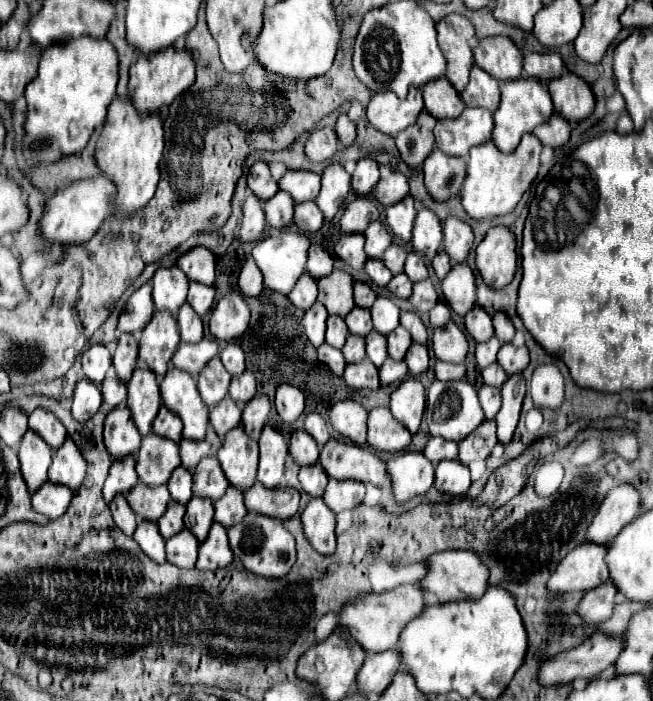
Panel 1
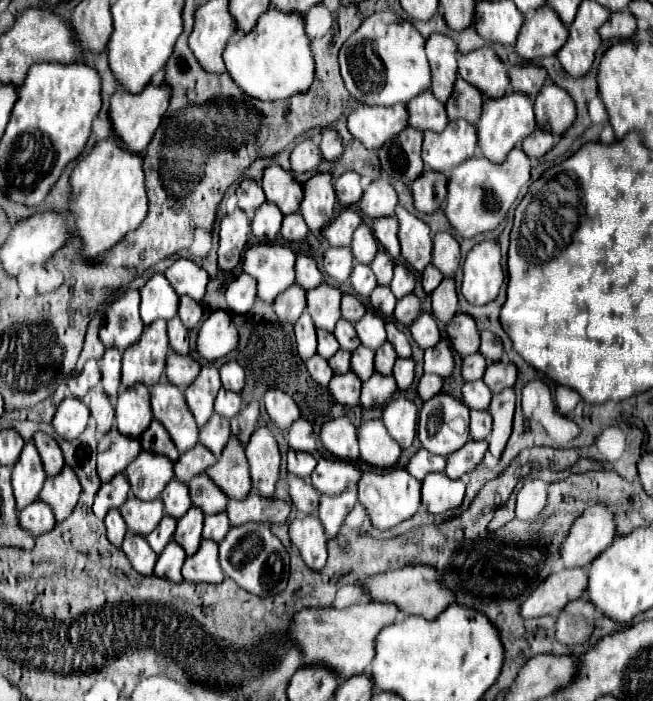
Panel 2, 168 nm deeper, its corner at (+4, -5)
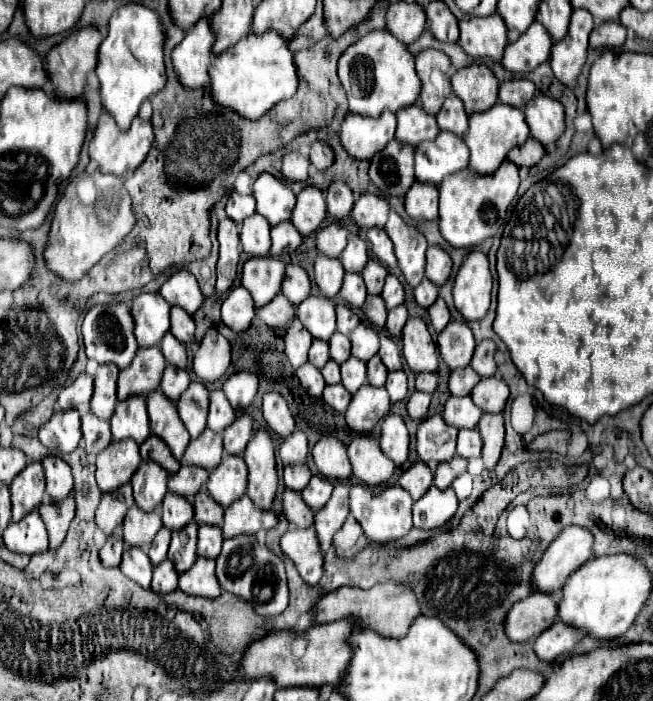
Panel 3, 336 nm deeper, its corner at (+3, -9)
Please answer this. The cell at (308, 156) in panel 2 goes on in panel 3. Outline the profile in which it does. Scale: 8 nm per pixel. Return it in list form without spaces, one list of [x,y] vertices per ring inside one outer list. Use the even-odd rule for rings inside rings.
[[[287,152],[283,156],[283,166],[281,166],[281,174],[287,180],[307,180],[309,178],[309,158],[303,156],[301,152]]]

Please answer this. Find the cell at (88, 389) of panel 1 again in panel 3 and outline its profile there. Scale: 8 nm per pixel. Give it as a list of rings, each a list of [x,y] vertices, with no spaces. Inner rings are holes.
[[[57,410],[51,420],[39,430],[41,444],[59,452],[73,452],[79,446],[81,438],[81,418],[77,410]]]

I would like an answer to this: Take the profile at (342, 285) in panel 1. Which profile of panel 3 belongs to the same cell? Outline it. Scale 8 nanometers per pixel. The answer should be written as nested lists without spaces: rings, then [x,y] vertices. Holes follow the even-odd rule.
[[[309,296],[297,306],[297,318],[313,338],[329,340],[335,332],[335,304],[325,296]]]

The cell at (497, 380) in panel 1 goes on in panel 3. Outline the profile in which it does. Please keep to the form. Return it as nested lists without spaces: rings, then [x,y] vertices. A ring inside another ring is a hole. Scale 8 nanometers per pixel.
[[[451,396],[445,402],[443,408],[443,416],[449,424],[457,426],[459,430],[463,428],[477,428],[477,422],[481,418],[481,408],[477,408],[477,404],[473,404],[471,396]]]

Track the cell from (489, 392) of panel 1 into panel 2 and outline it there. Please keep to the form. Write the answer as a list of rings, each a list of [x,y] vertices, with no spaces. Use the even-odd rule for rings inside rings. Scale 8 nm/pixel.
[[[488,410],[470,412],[470,440],[486,440],[490,436],[492,418]]]

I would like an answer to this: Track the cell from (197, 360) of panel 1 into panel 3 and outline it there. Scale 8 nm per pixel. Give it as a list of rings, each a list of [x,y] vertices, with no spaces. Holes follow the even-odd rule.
[[[167,364],[163,378],[161,378],[161,390],[165,392],[165,396],[169,396],[173,402],[177,402],[189,384],[191,384],[191,378],[189,378],[187,370],[173,368],[171,364]]]

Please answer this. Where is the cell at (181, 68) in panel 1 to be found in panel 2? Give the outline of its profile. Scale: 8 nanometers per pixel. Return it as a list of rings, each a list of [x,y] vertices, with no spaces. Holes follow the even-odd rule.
[[[148,84],[148,88],[144,88],[144,92],[140,94],[128,94],[124,88],[118,88],[110,100],[110,122],[116,140],[120,140],[120,146],[128,148],[128,152],[144,152],[156,128],[162,122],[162,116],[168,108],[168,100],[170,100],[170,88],[166,88],[164,84],[160,86]]]

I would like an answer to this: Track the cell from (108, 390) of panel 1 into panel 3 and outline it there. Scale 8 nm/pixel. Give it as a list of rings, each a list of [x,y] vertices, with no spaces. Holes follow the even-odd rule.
[[[87,412],[81,418],[81,430],[83,430],[83,444],[87,450],[89,460],[101,450],[105,450],[111,444],[111,432],[109,432],[109,422],[99,420],[93,412]]]

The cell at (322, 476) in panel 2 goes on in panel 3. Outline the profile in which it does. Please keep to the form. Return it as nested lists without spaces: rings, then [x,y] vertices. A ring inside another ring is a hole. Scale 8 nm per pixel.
[[[315,474],[311,478],[311,482],[307,484],[307,488],[301,492],[301,496],[309,504],[309,508],[315,508],[315,512],[317,512],[319,508],[323,508],[327,504],[331,492],[333,492],[333,482],[321,474]]]

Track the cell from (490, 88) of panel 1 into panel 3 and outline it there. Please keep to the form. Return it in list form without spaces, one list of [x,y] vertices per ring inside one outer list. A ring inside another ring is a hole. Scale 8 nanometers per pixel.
[[[451,94],[441,112],[437,114],[437,124],[441,130],[449,130],[449,132],[455,132],[459,136],[463,136],[469,128],[469,114],[465,112],[465,104],[459,96]]]

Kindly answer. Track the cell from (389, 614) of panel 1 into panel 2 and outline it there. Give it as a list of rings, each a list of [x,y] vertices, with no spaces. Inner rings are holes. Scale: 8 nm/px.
[[[354,604],[342,610],[336,608],[308,608],[300,610],[292,618],[292,640],[302,652],[304,664],[328,664],[336,676],[350,678],[356,674],[364,674],[370,670],[374,660],[374,640],[376,634],[396,620],[398,608],[394,604]]]

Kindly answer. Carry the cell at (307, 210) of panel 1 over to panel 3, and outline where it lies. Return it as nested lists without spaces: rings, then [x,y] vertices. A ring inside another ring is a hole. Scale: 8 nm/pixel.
[[[281,222],[277,226],[273,226],[271,232],[271,256],[281,256],[281,254],[289,254],[295,248],[299,248],[303,236],[297,232],[297,228],[291,222]]]

